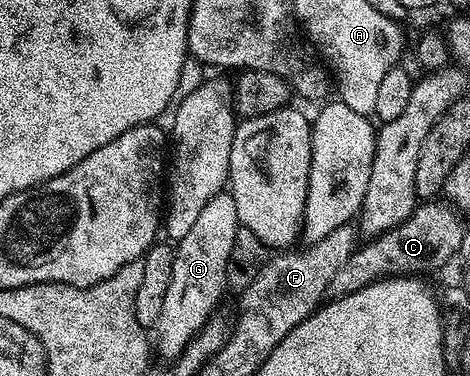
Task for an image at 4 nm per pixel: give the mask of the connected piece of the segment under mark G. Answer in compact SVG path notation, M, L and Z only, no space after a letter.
M228 191L217 193L209 200L207 207L187 235L183 235L181 241L176 242L173 255L173 270L171 271L171 287L167 287L167 296L163 299L163 311L159 311L159 319L155 326L155 349L162 353L165 359L176 359L189 345L189 340L197 336L206 325L210 324L213 312L221 301L221 296L227 293L225 284L225 272L227 271L227 259L231 259L231 247L235 247L235 235L239 228L237 212L235 211L235 199Z

